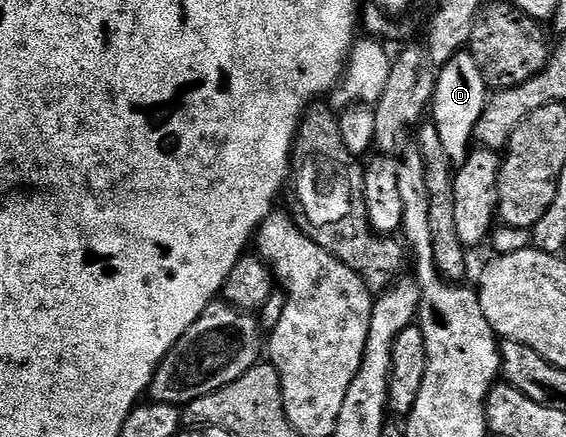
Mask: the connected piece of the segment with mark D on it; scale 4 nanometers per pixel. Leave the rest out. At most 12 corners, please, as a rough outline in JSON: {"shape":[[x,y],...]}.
{"shape":[[468,49],[434,80],[432,122],[451,164],[466,162],[486,78]]}

